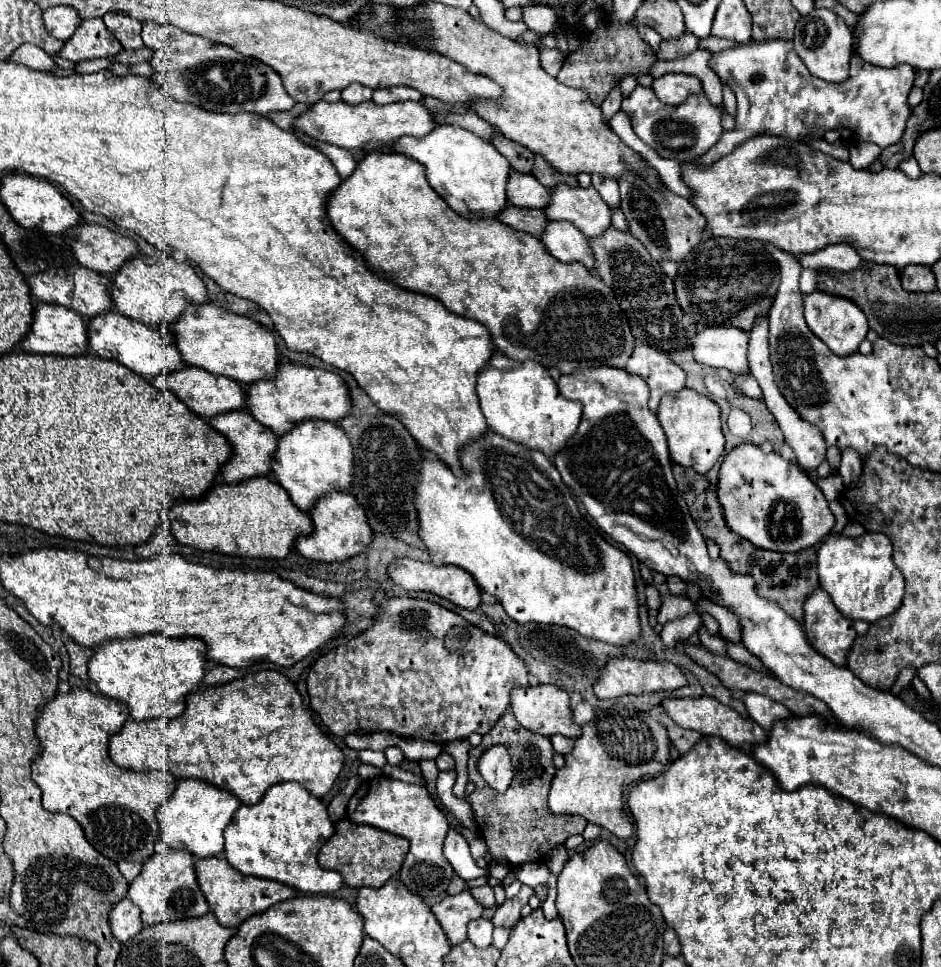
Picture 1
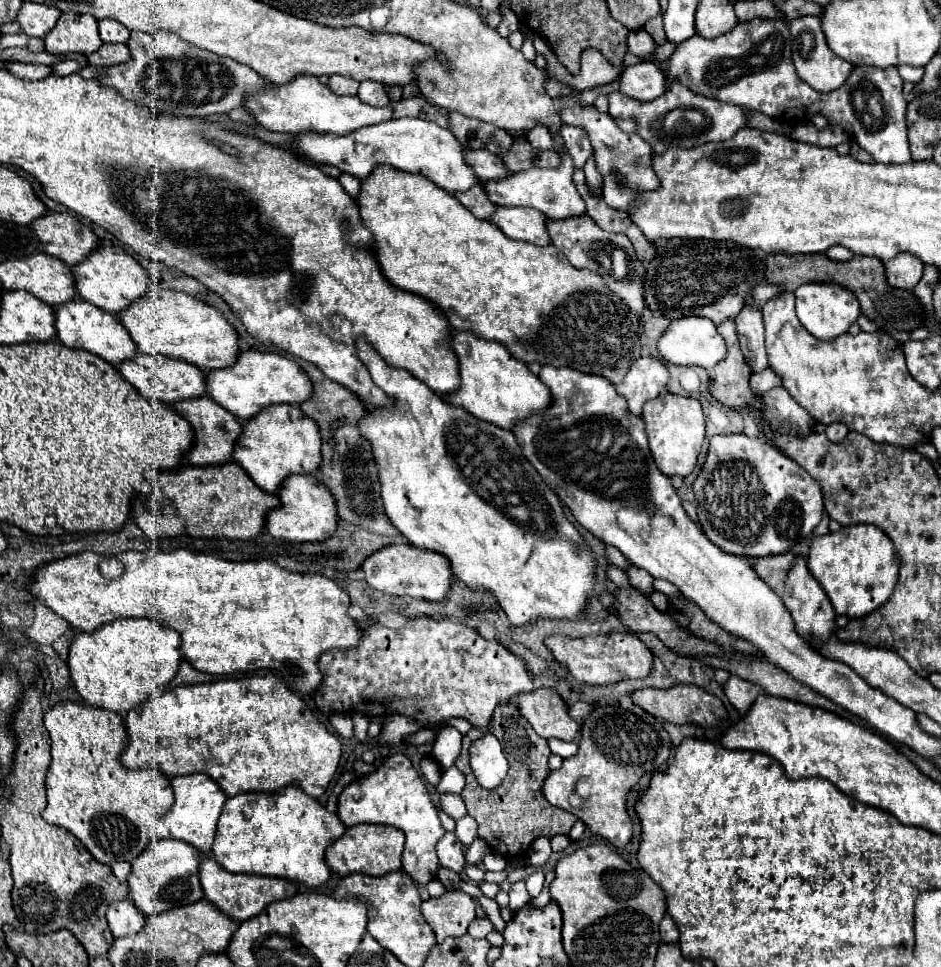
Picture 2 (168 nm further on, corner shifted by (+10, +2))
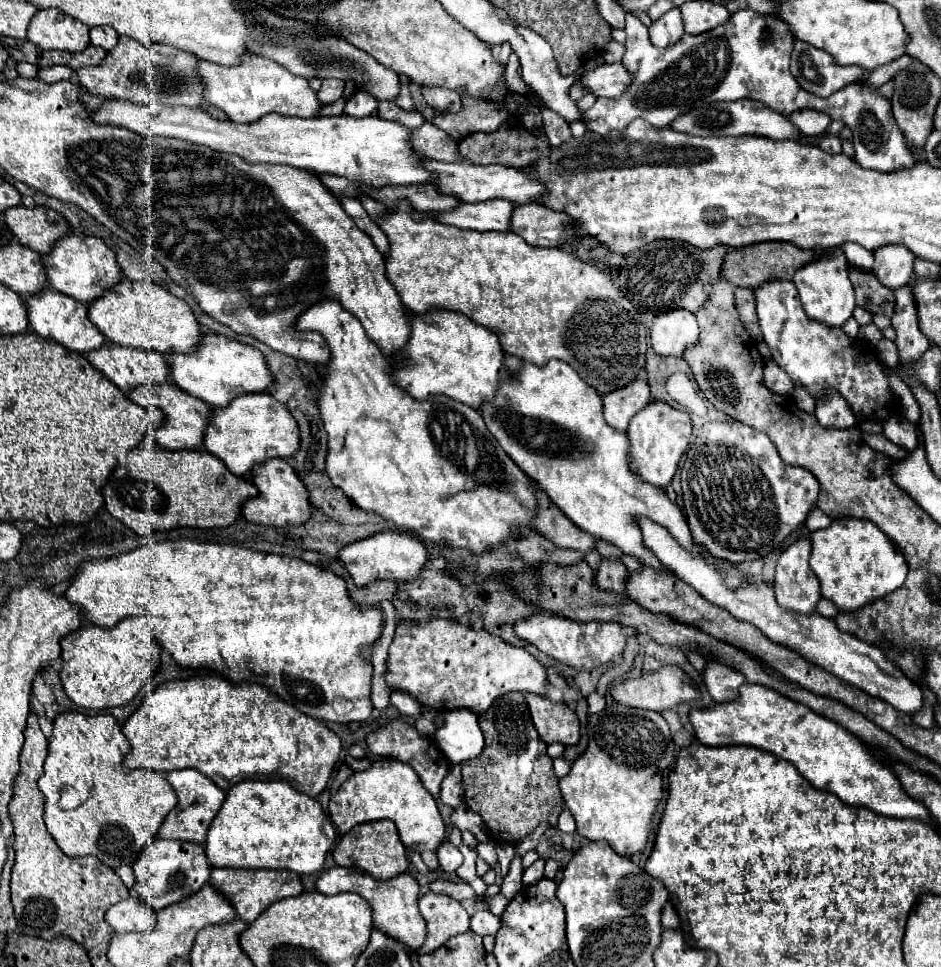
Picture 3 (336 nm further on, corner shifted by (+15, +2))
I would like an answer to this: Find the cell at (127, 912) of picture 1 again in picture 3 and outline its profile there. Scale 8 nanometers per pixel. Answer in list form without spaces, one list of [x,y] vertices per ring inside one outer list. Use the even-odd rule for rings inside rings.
[[[129,897],[121,903],[115,903],[107,909],[105,921],[113,927],[115,933],[129,933],[129,931],[147,931],[155,925],[155,913],[145,907],[145,903]]]

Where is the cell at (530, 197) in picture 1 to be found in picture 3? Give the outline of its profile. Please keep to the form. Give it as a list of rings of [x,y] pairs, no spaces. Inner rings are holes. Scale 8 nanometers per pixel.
[[[425,123],[423,127],[413,131],[413,139],[419,143],[421,155],[429,155],[429,159],[437,161],[447,161],[447,163],[463,163],[467,161],[459,153],[459,141],[435,127],[433,123]]]

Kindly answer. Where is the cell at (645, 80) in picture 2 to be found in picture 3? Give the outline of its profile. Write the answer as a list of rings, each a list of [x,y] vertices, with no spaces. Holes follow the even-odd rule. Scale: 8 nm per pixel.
[[[605,63],[593,71],[589,71],[581,83],[591,89],[593,95],[597,97],[611,97],[617,99],[617,95],[623,95],[631,83],[633,83],[633,73],[625,69],[623,63]]]

